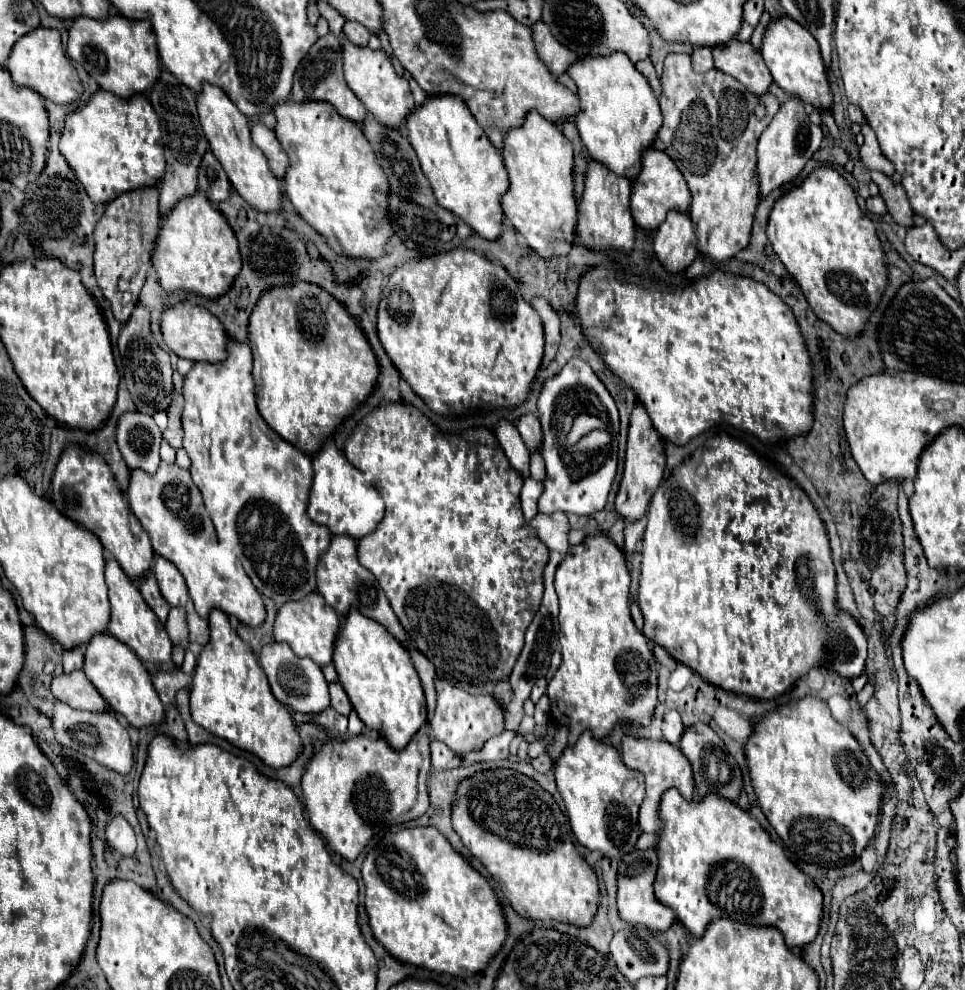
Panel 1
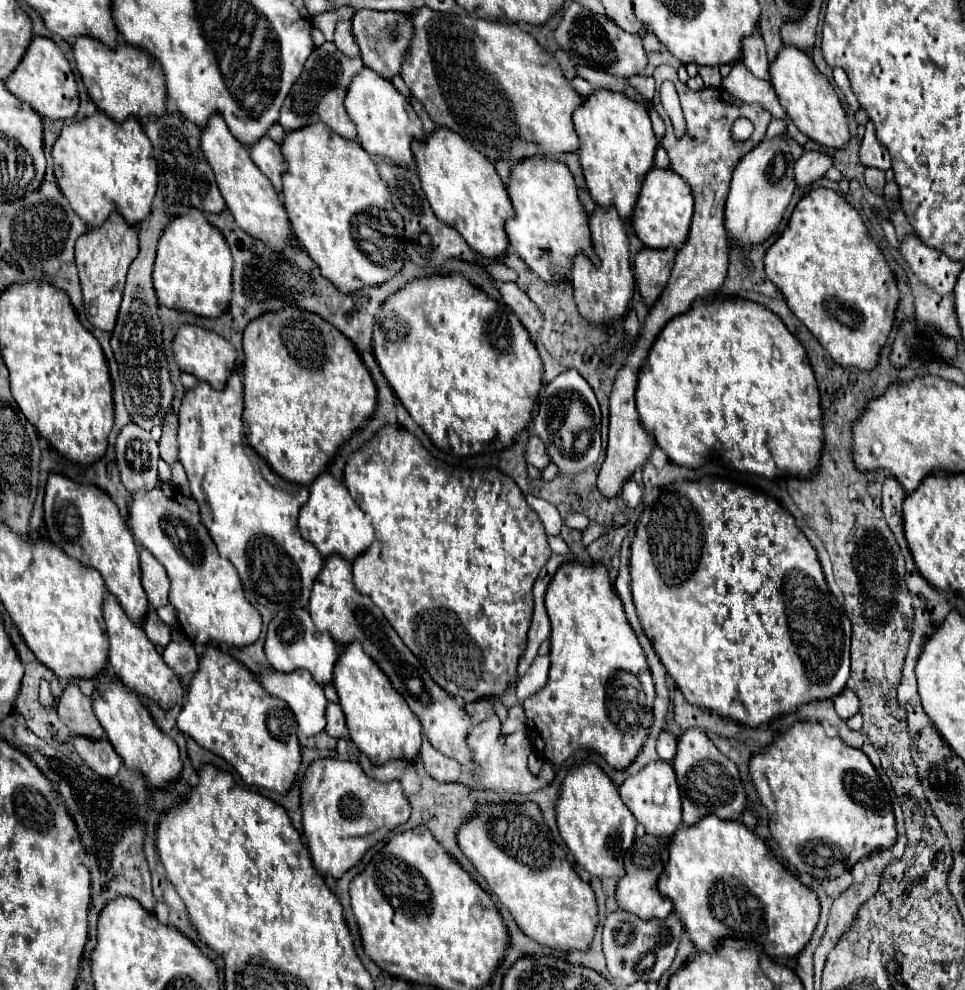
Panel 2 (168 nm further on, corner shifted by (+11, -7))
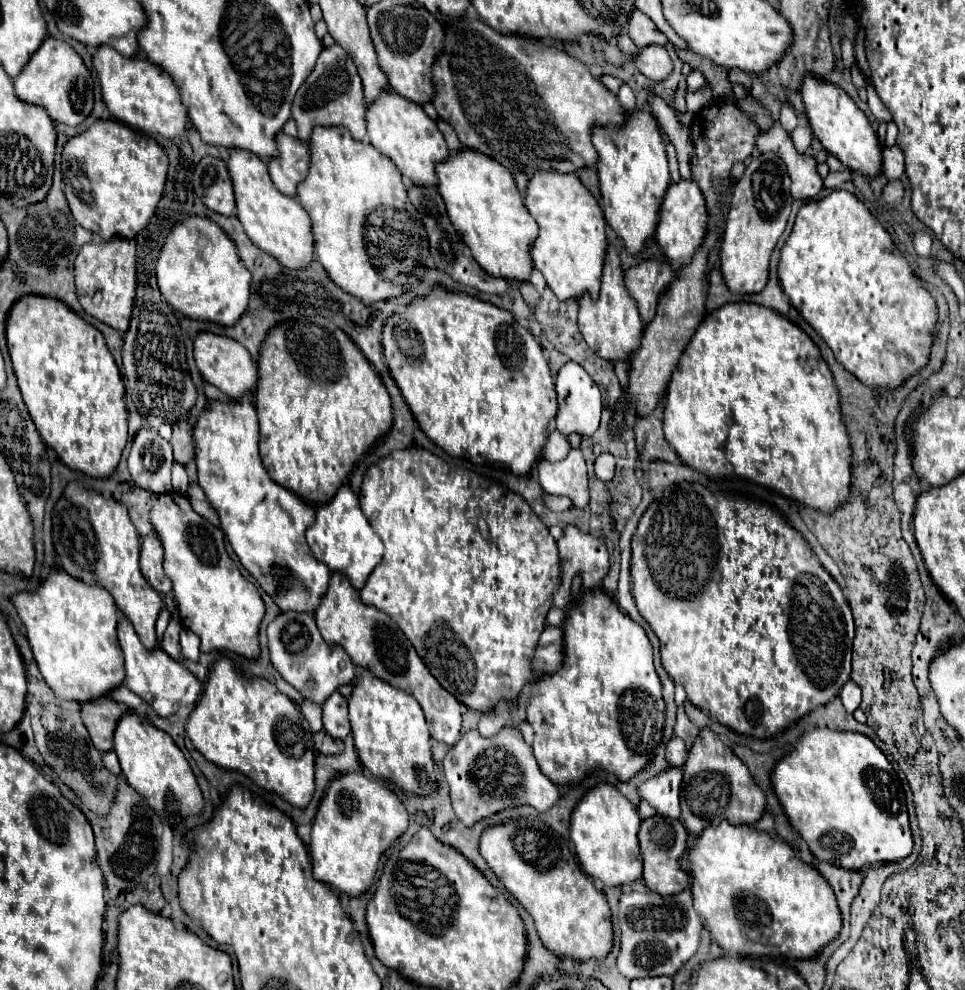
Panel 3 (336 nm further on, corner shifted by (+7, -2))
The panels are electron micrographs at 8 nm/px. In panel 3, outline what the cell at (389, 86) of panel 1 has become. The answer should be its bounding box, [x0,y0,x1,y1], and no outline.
[366,89,448,185]

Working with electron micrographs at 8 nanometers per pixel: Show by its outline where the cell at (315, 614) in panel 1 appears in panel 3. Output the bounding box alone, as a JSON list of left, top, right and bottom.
[266,613,354,703]

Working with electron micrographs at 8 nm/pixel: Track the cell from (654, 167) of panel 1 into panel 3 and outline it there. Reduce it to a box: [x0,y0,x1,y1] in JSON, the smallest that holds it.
[654,179,708,265]

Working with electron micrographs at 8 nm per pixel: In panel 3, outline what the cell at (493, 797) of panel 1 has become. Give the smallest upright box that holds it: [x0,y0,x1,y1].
[480,819,612,959]

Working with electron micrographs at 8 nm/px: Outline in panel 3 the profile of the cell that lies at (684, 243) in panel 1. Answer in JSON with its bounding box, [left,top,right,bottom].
[624,259,672,321]

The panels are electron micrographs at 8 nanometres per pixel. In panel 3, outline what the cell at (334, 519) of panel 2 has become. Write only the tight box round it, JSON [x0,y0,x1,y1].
[306,485,384,589]

